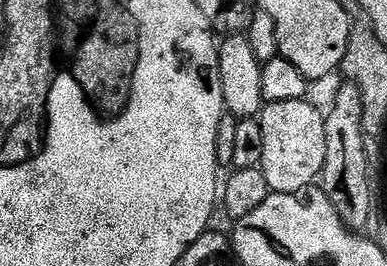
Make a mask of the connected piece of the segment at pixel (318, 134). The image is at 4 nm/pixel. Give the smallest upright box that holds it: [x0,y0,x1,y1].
[259,99,327,194]

